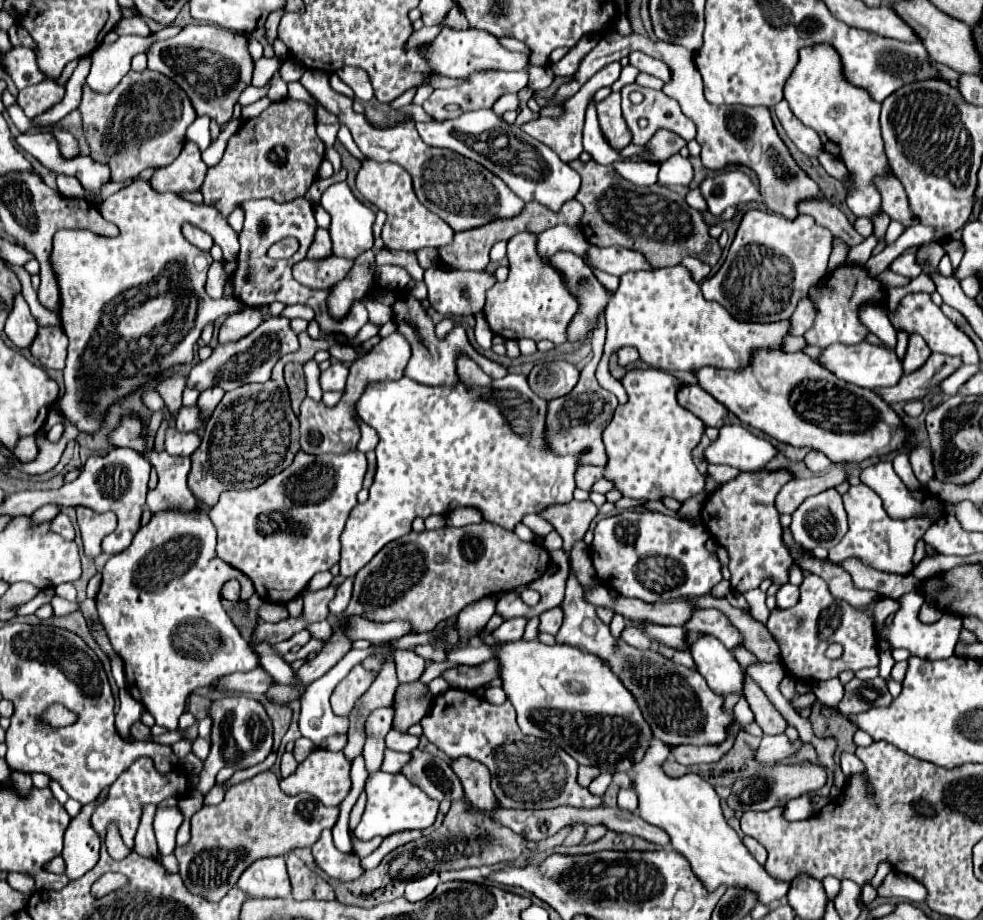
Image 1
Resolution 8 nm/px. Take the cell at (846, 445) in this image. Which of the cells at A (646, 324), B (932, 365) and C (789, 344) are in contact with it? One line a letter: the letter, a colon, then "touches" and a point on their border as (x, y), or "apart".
A: touches (741, 367)
B: touches (882, 398)
C: touches (790, 352)

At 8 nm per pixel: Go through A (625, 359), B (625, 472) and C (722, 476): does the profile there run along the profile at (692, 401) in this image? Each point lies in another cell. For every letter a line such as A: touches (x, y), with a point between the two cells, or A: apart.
A: apart
B: touches (687, 409)
C: apart

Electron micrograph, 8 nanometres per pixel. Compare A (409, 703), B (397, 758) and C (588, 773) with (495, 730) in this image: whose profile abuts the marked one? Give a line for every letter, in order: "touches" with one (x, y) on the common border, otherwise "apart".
A: touches (430, 709)
B: apart
C: touches (577, 779)

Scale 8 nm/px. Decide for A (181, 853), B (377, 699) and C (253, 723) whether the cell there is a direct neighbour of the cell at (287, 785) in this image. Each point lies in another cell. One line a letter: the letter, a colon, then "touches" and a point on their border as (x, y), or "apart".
A: touches (308, 793)
B: touches (346, 758)
C: apart

